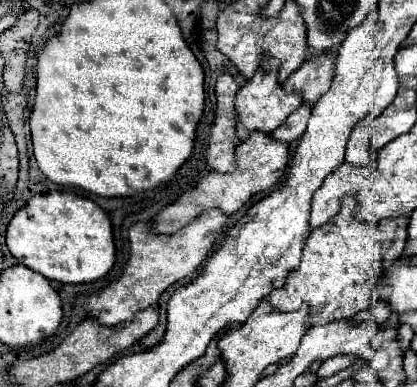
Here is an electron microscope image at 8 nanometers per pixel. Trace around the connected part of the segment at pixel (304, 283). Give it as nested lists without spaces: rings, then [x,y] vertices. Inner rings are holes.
[[[354,195],[344,197],[340,213],[310,233],[300,267],[288,275],[282,289],[268,295],[274,309],[296,311],[304,301],[310,305],[308,325],[324,325],[336,319],[354,317],[358,311],[370,307],[374,299],[374,285],[368,281],[368,275],[380,275],[384,269],[382,243],[374,225],[354,219],[356,208]]]

